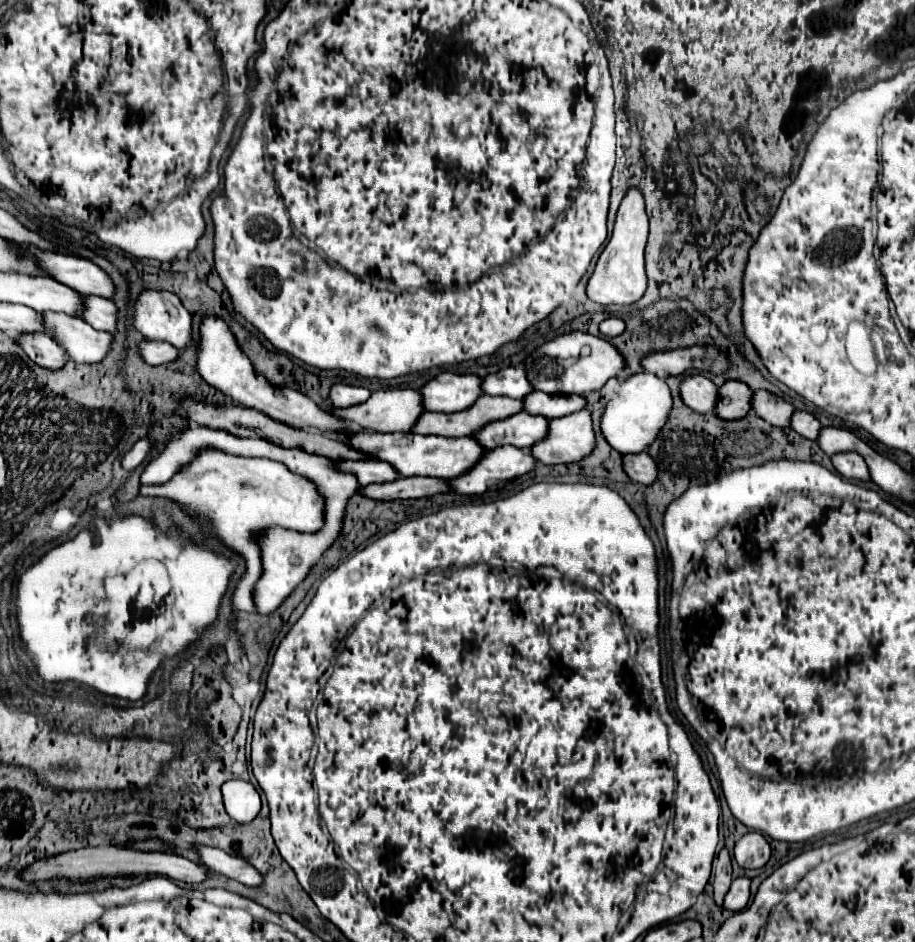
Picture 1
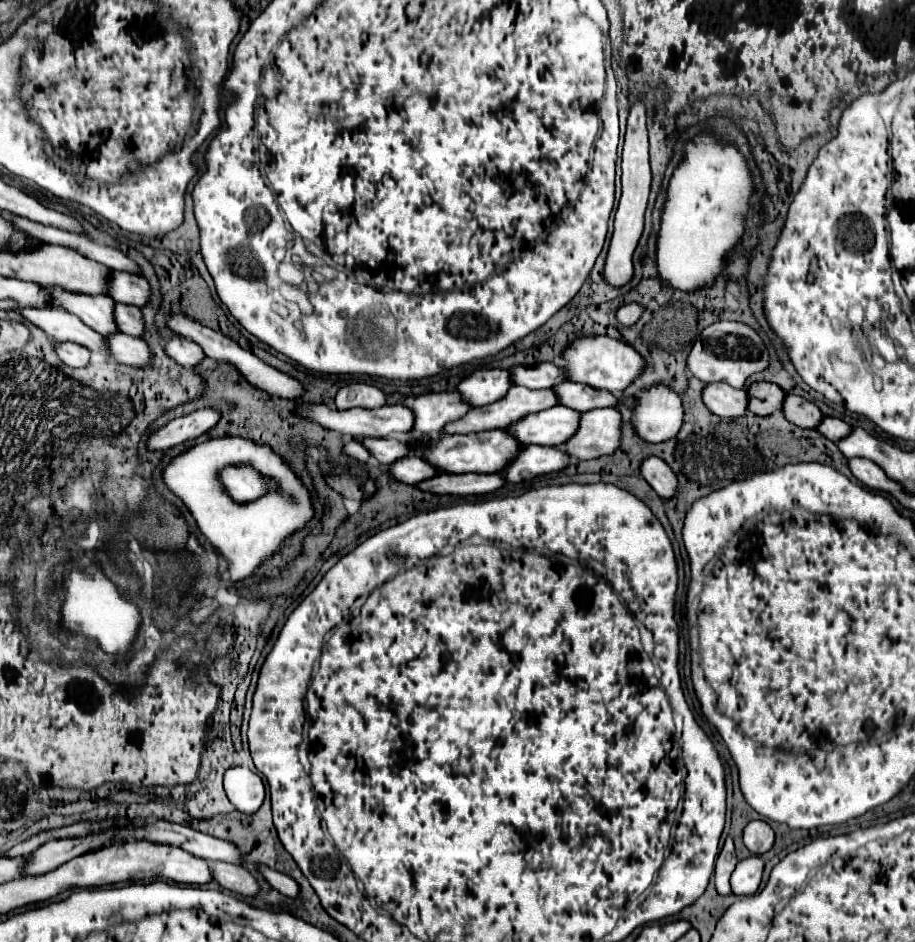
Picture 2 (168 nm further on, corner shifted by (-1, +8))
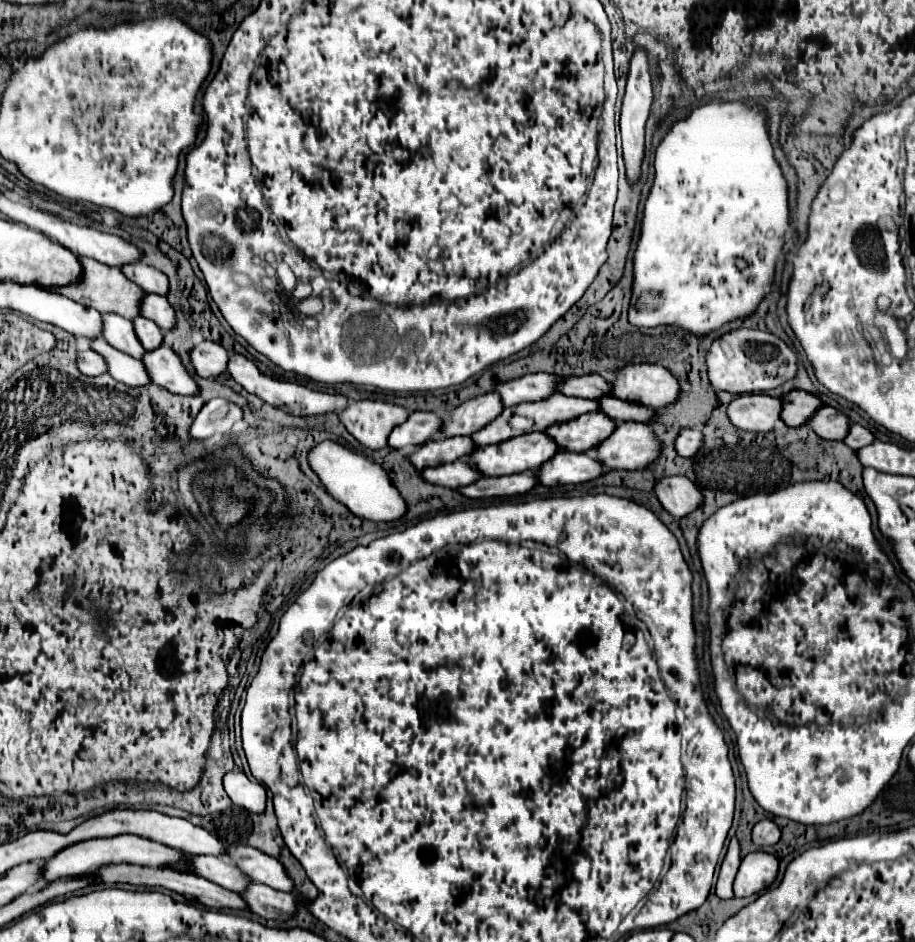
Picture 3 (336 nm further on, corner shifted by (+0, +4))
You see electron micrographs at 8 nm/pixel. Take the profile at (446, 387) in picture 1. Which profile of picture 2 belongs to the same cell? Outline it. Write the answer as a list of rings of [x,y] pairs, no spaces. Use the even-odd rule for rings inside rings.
[[[479,370],[465,378],[457,390],[469,404],[487,406],[501,400],[511,386],[513,382],[509,370]]]

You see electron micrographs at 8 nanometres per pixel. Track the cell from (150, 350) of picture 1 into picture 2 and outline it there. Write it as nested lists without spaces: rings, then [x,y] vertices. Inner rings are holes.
[[[173,336],[167,344],[167,354],[177,362],[177,364],[183,364],[185,368],[195,368],[197,364],[203,362],[205,354],[203,350],[199,348],[199,344],[195,344],[193,340],[187,340],[187,338],[181,338],[181,336]]]

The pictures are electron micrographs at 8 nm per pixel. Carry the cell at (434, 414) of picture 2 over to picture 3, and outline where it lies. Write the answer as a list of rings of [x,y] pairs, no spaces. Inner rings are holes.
[[[496,392],[470,398],[450,410],[450,414],[444,418],[440,434],[450,436],[470,436],[478,428],[484,428],[494,416],[502,412],[502,402],[498,400]]]

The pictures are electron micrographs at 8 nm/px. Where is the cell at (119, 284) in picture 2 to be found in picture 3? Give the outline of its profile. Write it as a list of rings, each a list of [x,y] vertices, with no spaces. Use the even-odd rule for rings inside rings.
[[[146,294],[140,300],[140,312],[142,316],[154,320],[160,330],[170,330],[174,328],[174,310],[168,304],[168,300],[160,294]]]

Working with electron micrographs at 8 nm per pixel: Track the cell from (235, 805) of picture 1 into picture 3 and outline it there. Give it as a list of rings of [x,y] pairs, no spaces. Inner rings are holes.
[[[232,770],[224,776],[224,790],[236,806],[254,814],[264,812],[266,788],[260,782],[250,780],[242,770]]]

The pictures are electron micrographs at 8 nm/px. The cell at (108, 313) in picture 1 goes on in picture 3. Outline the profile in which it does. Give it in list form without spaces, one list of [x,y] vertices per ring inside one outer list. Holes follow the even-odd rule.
[[[136,316],[132,320],[132,326],[134,326],[134,332],[136,332],[140,344],[146,350],[154,350],[162,344],[162,330],[152,320],[148,320],[144,316]]]

